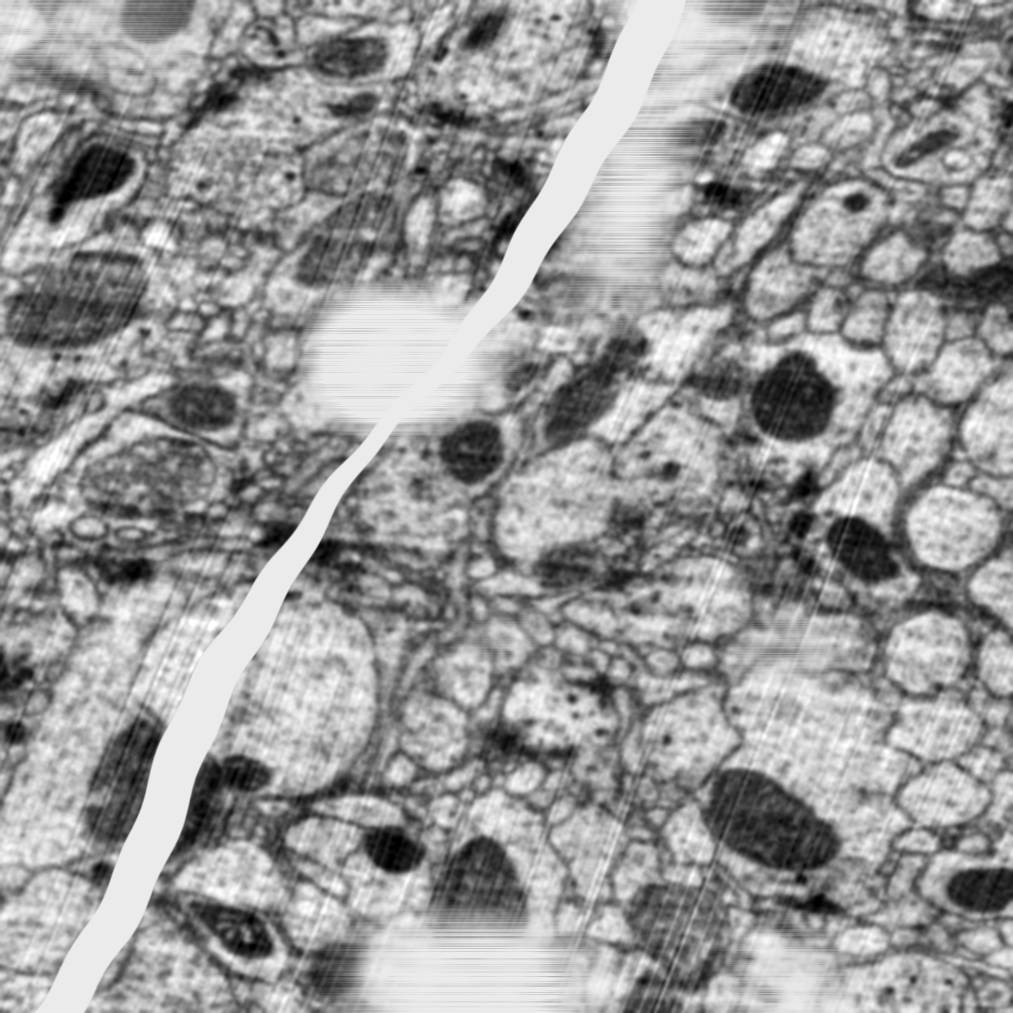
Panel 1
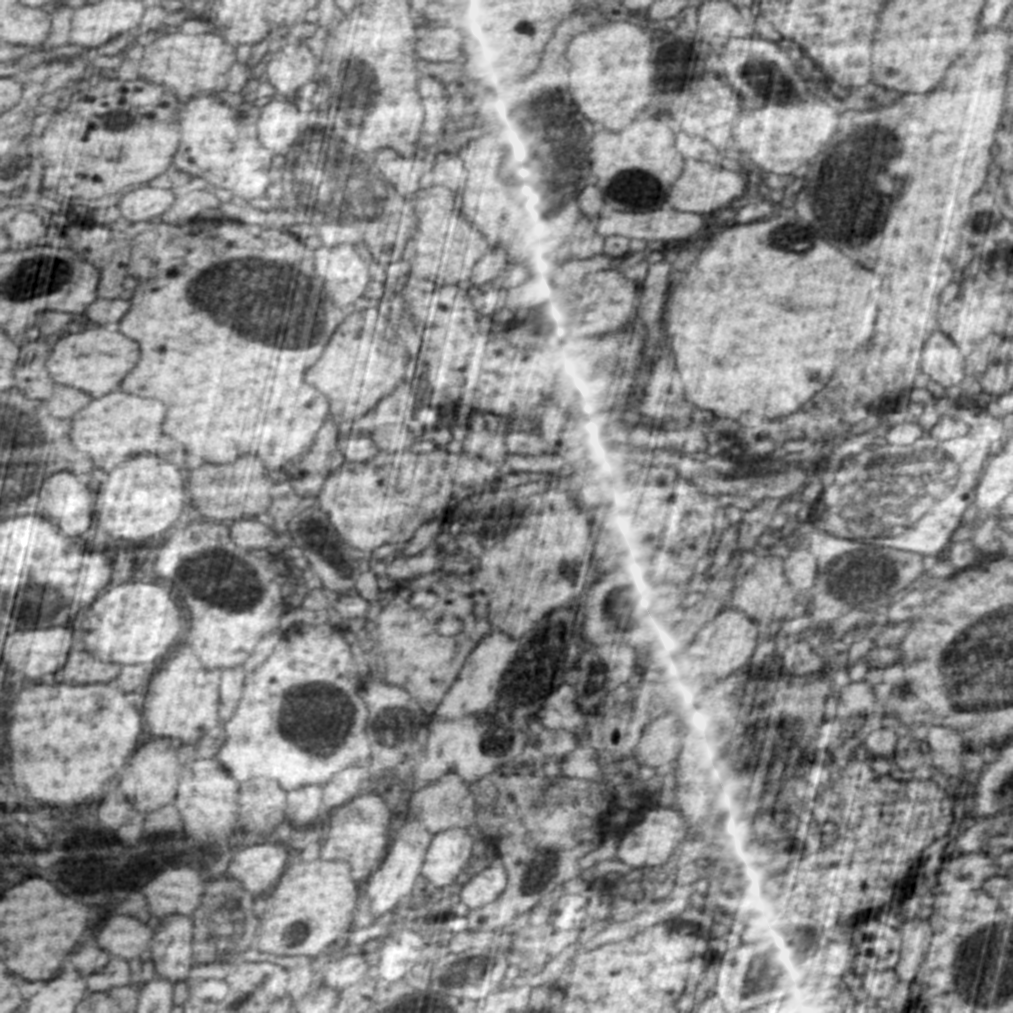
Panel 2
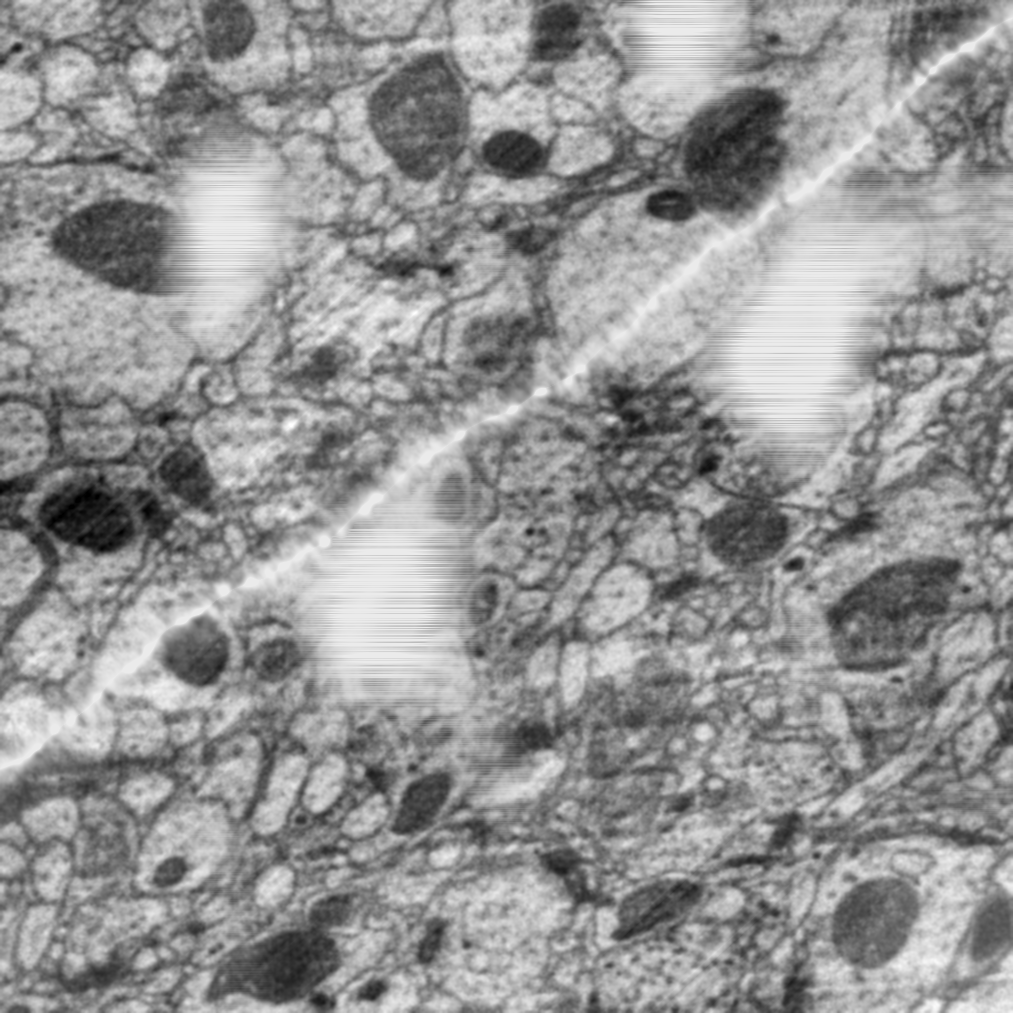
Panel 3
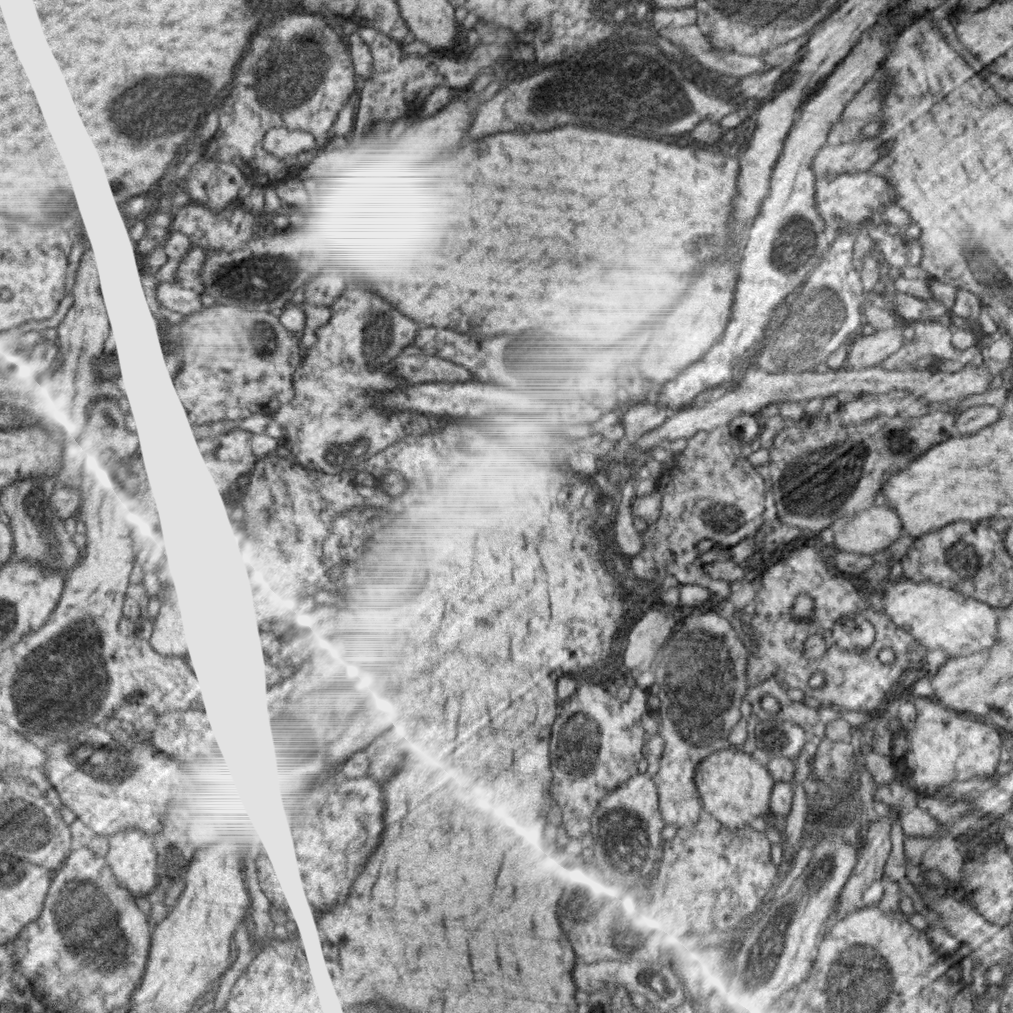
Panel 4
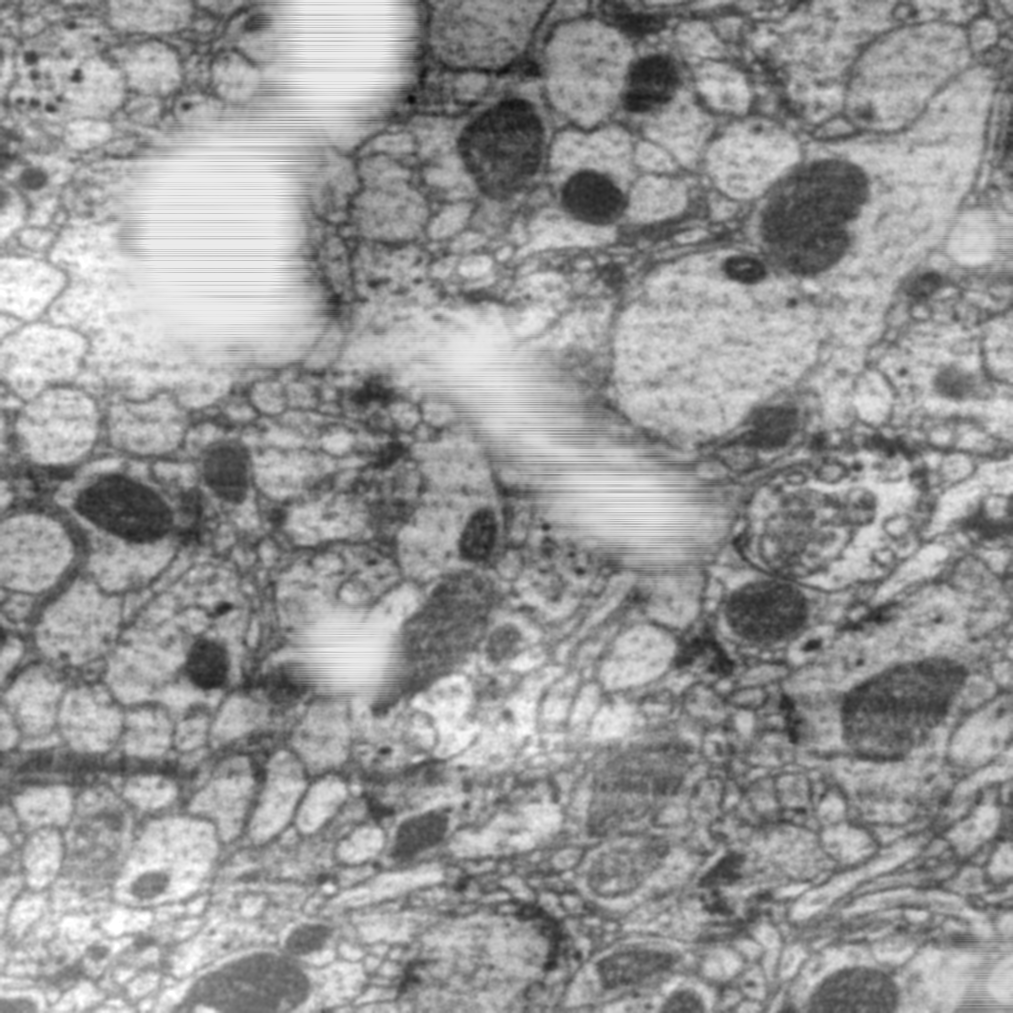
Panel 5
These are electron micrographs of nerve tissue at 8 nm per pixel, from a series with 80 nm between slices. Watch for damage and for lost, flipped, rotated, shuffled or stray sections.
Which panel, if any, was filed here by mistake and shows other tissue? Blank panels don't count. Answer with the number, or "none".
4

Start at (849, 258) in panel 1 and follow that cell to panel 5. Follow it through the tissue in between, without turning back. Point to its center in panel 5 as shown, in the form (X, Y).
(174, 855)

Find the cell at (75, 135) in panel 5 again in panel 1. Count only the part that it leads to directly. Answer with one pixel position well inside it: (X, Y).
(862, 940)

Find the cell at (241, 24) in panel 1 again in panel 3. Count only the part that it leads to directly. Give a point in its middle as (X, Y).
(802, 891)

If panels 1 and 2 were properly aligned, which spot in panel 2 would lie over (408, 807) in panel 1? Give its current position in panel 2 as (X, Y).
(628, 237)

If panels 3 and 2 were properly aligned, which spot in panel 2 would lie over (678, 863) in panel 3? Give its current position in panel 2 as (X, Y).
(791, 906)

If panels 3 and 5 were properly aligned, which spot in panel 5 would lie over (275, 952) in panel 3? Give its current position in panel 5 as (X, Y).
(250, 974)

